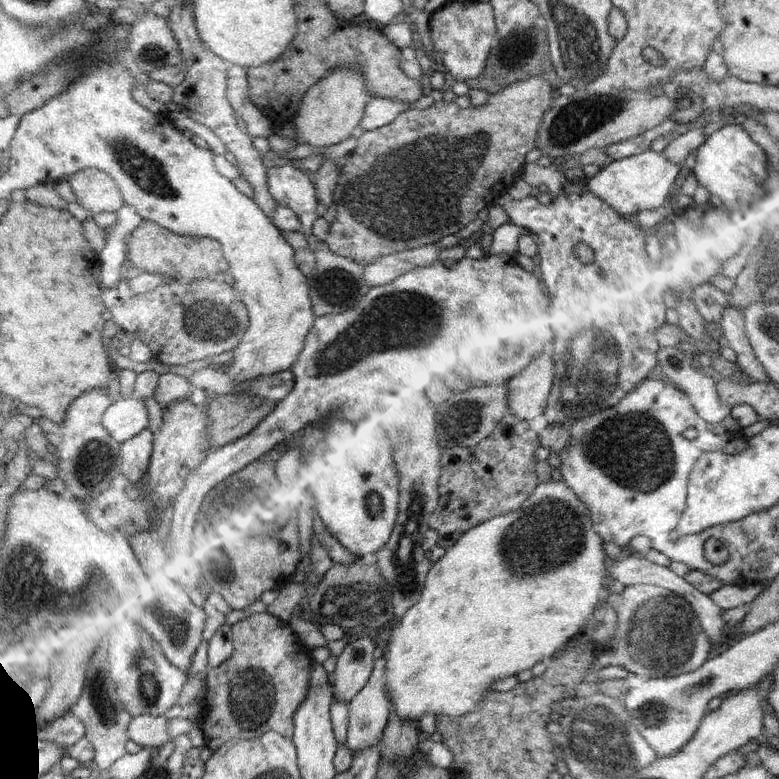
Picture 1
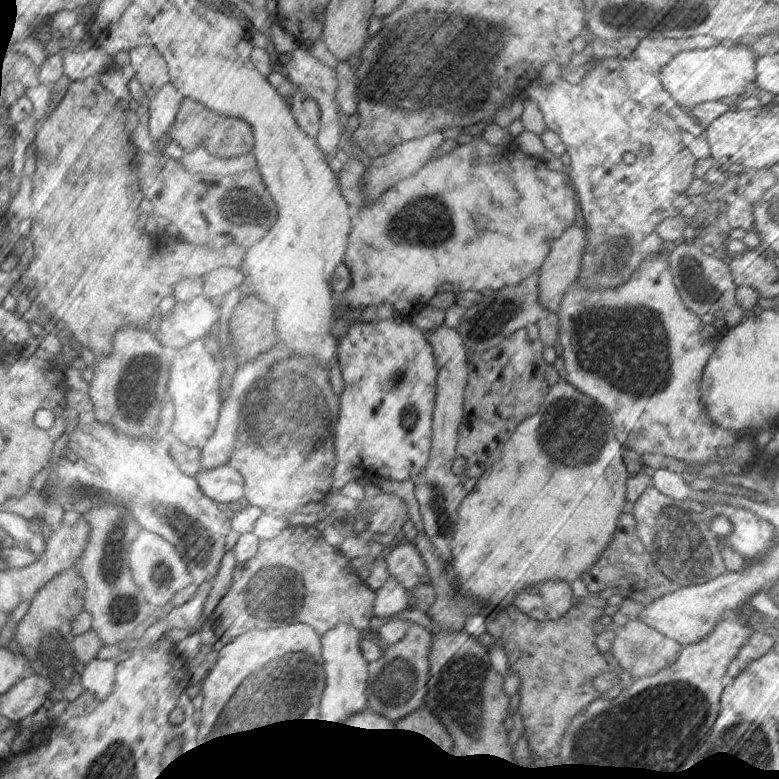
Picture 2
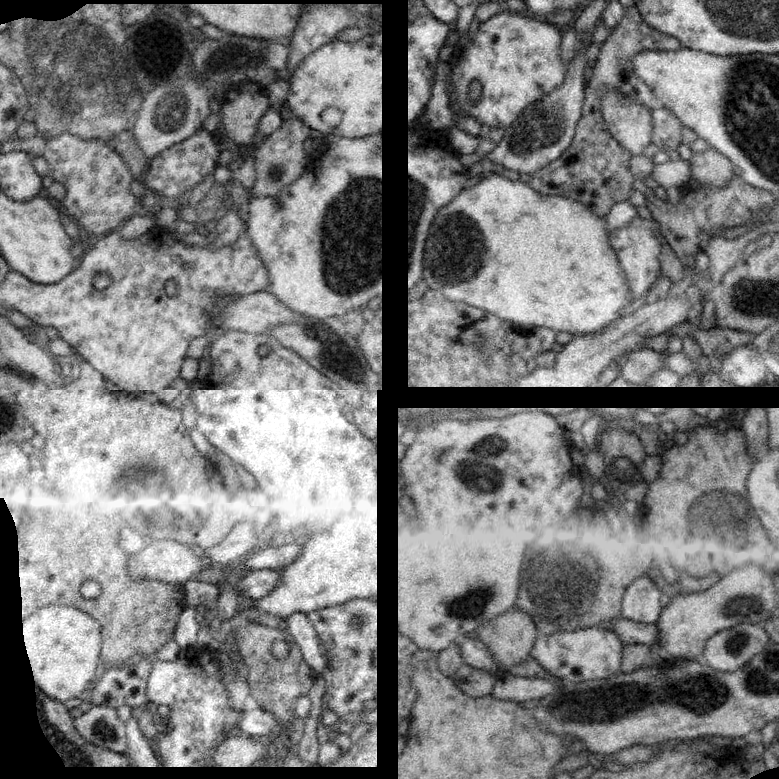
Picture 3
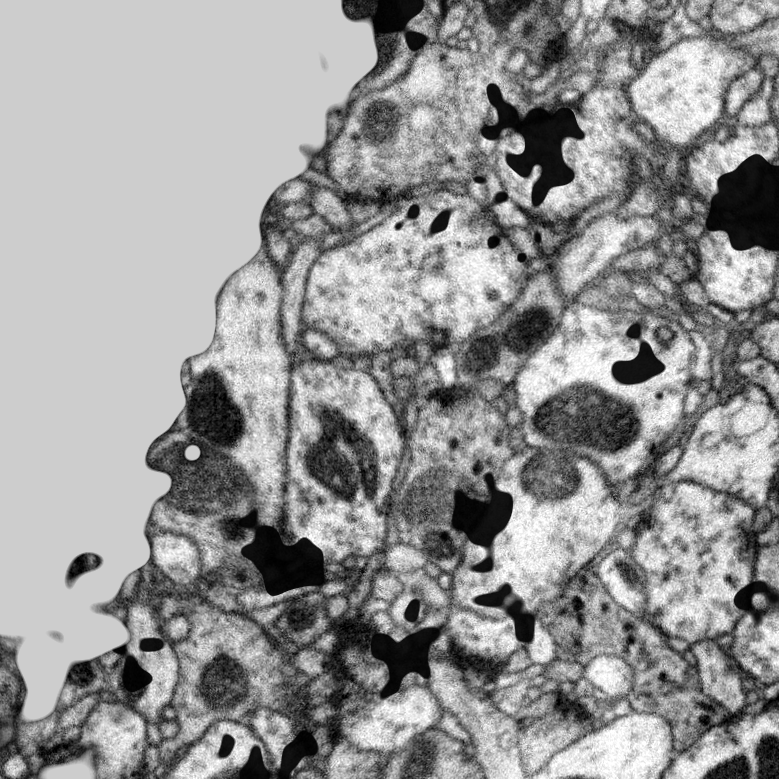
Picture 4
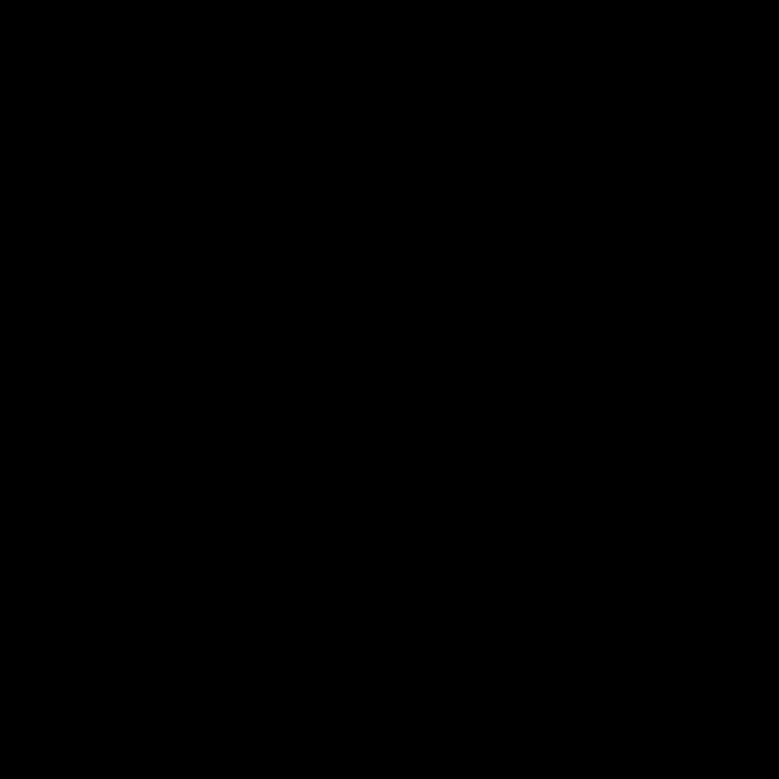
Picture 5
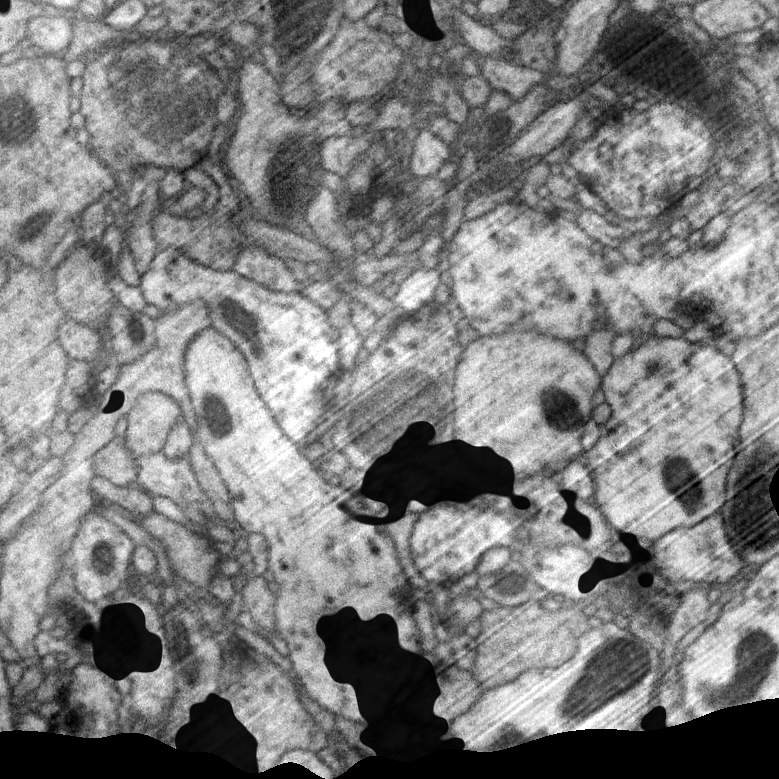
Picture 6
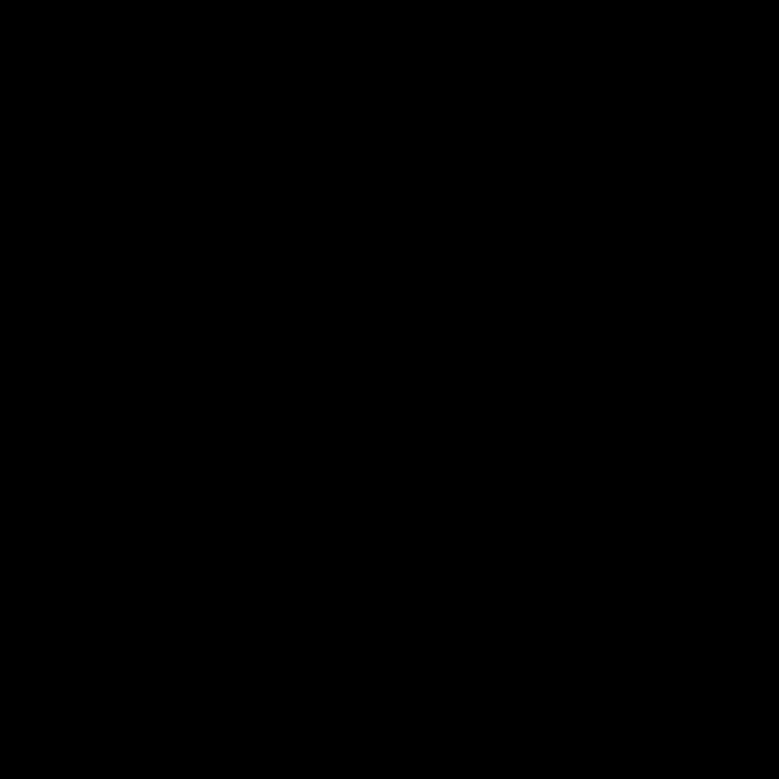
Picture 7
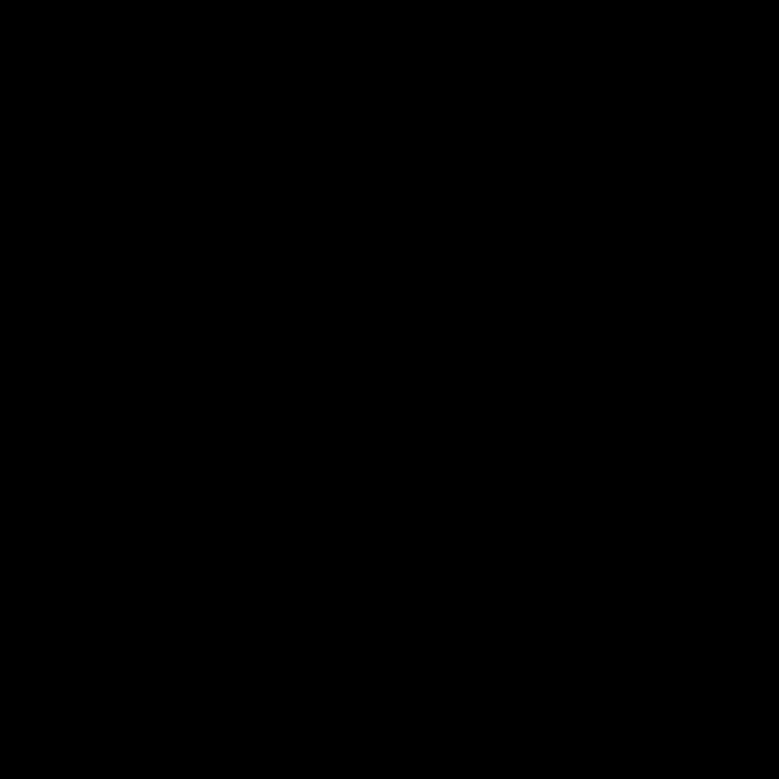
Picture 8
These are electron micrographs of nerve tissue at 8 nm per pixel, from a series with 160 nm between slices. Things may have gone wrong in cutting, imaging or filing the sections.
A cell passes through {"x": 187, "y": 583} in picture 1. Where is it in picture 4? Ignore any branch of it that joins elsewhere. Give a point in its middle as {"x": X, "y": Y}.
{"x": 177, "y": 557}

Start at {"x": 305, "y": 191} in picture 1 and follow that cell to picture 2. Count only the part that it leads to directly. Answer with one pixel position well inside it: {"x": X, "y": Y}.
{"x": 310, "y": 77}

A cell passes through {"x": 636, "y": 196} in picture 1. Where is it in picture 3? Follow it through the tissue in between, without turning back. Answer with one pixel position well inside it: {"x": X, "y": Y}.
{"x": 28, "y": 233}

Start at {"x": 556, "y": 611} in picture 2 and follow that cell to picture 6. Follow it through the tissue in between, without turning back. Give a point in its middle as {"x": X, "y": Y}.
{"x": 447, "y": 543}

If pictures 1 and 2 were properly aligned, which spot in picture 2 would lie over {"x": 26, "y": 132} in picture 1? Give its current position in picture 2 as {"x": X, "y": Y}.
{"x": 91, "y": 13}

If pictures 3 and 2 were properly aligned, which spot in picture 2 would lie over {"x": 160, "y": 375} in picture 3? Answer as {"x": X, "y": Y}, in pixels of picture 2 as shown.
{"x": 557, "y": 120}

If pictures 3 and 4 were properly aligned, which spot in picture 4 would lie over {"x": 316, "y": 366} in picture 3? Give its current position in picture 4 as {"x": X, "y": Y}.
{"x": 472, "y": 340}

